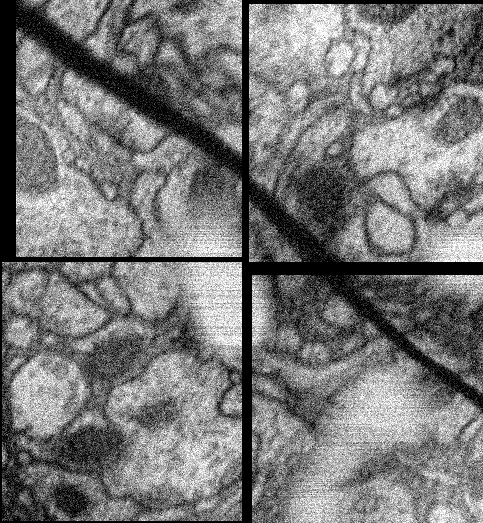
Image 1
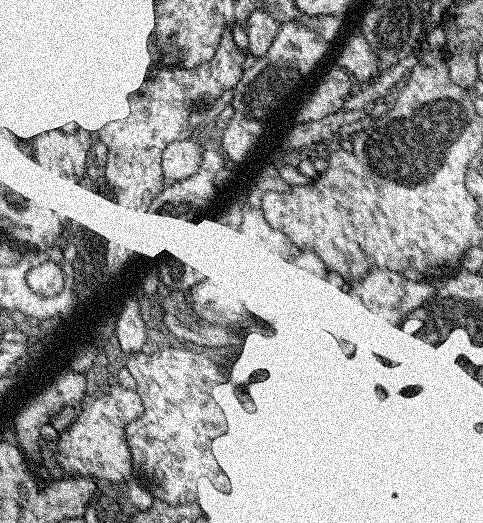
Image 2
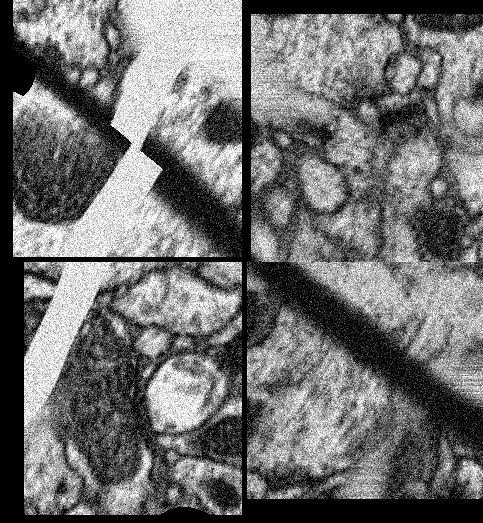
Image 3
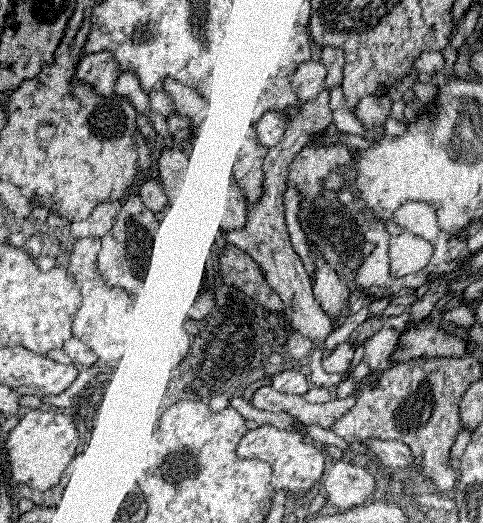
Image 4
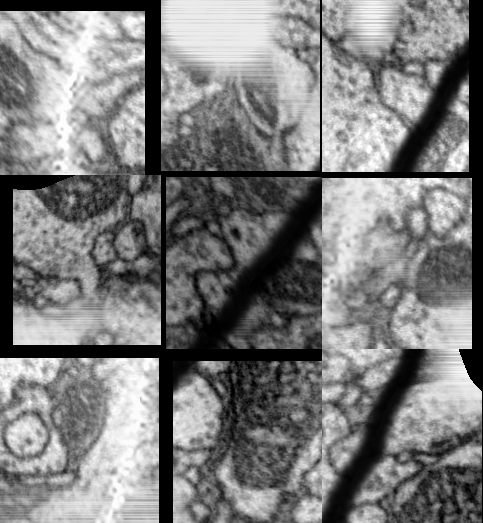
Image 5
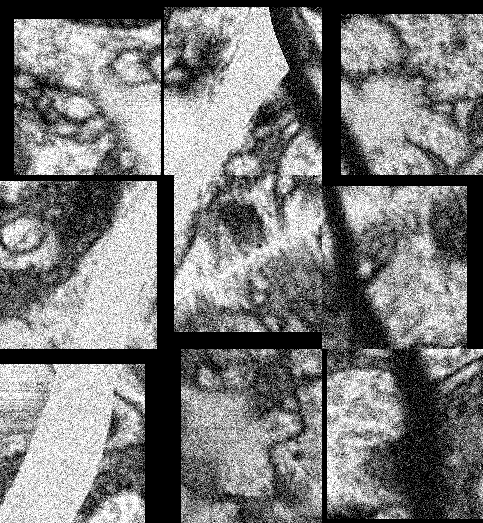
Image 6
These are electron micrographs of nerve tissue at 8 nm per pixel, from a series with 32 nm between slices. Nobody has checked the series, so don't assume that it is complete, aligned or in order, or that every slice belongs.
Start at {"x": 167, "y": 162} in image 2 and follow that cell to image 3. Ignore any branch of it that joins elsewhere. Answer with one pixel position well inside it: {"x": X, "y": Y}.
{"x": 319, "y": 185}

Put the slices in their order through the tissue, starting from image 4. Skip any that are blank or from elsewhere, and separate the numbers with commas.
4, 1, 3, 5, 6, 2

